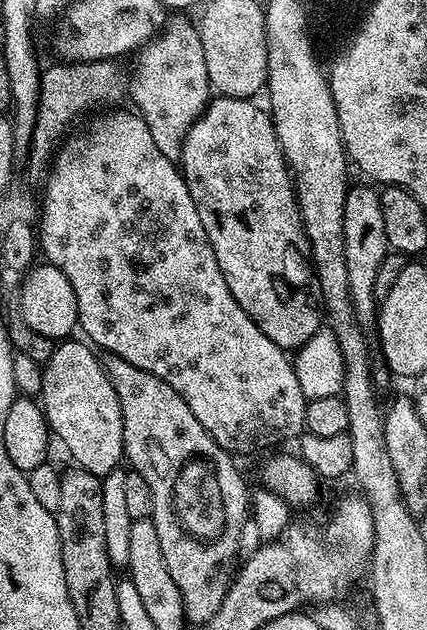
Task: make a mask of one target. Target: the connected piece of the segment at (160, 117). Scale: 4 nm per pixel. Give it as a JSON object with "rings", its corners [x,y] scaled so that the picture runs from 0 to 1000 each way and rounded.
{"rings":[[[452,35],[403,37],[321,78],[311,89],[314,114],[307,111],[300,119],[300,151],[316,163],[311,168],[321,181],[330,183],[333,190],[347,198],[356,224],[365,224],[375,243],[384,243],[396,252],[415,254],[424,248],[426,232],[450,198],[482,176],[482,165],[496,156],[496,140],[487,122],[487,103],[478,97],[478,71],[464,57],[461,41]]]}

